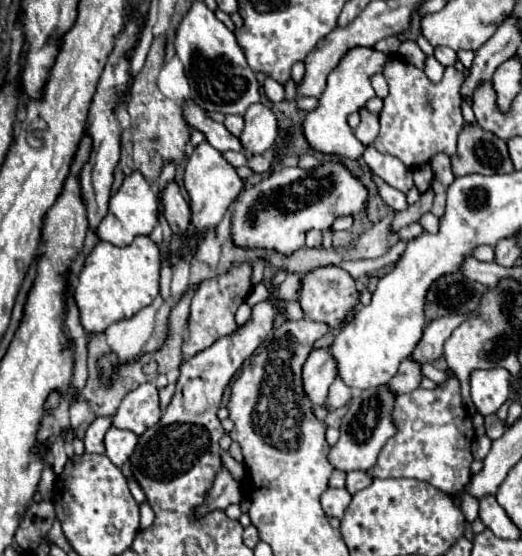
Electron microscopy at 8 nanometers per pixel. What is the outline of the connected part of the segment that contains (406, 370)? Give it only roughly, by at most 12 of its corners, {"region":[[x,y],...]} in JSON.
{"region":[[403,360],[387,382],[393,394],[407,394],[419,386],[421,366]]}

